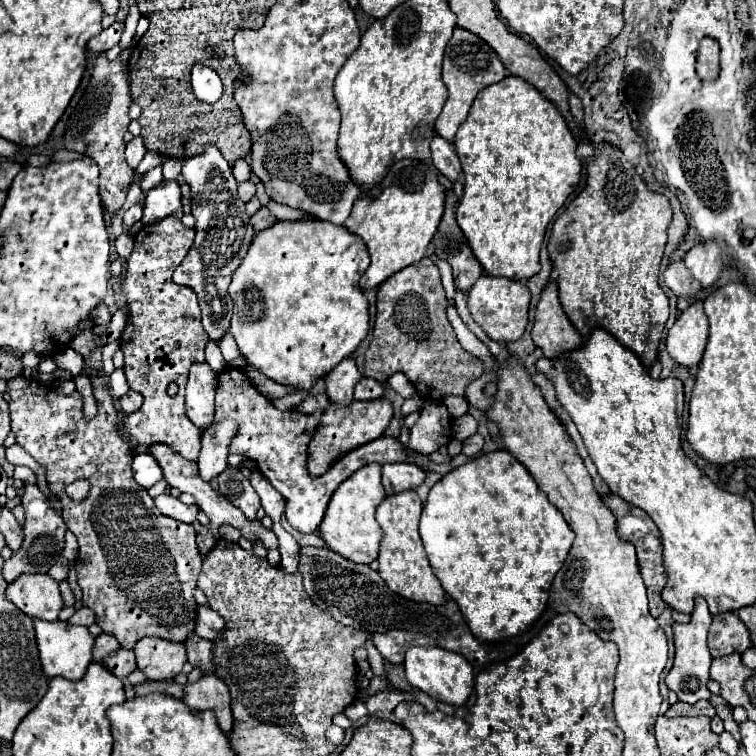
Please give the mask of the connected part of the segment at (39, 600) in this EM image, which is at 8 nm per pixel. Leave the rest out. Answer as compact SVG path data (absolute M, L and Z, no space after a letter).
M25 574L19 576L7 588L7 600L13 602L21 612L39 620L57 620L63 598L59 584L47 574Z

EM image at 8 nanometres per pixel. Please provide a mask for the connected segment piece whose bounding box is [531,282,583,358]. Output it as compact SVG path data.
M549 282L541 294L531 336L547 358L559 358L563 352L581 348L583 344L583 338L559 304L555 282Z

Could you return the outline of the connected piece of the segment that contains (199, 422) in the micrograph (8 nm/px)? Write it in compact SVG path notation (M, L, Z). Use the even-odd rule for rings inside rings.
M193 364L189 372L189 382L187 382L187 418L199 428L205 430L213 424L215 408L213 408L213 398L215 398L215 388L217 388L217 376L209 368L209 364Z

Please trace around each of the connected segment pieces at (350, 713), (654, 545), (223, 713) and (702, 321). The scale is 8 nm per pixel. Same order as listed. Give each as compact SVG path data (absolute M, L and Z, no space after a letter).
M355 700L344 711L344 714L352 721L356 721L361 717L370 716L366 706L360 700Z
M605 494L601 496L605 506L615 514L617 518L617 534L619 538L631 542L635 548L637 548L637 560L639 560L639 570L641 570L641 576L643 576L643 582L647 586L647 596L649 596L649 612L653 618L657 618L667 606L663 604L661 600L661 590L663 590L663 584L667 580L667 574L665 574L665 568L663 568L663 544L659 540L659 530L657 526L653 524L653 520L641 510L641 508L635 508L631 504L627 504L625 500L621 500L619 496L615 494Z
M205 674L195 684L187 684L183 688L183 702L193 710L211 710L217 716L219 728L229 734L233 728L233 716L229 706L229 692L227 684L215 676Z
M693 302L687 310L679 314L671 330L667 332L667 352L681 366L689 368L693 374L701 362L707 344L707 316L703 310L703 302Z

